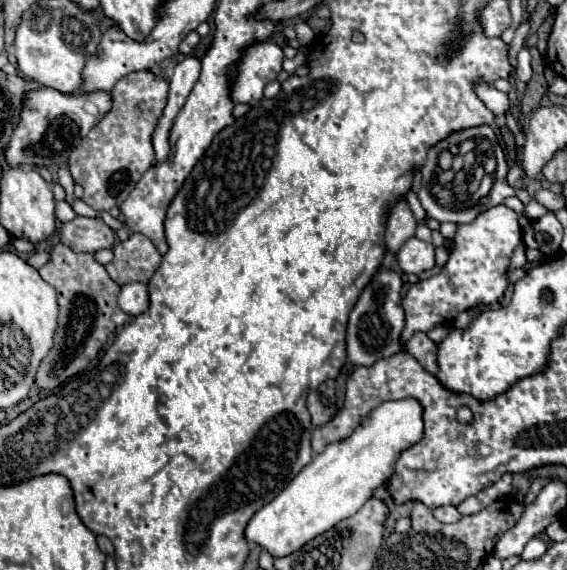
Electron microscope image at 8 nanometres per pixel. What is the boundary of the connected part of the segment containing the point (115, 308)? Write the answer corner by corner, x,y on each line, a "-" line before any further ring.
57,243
49,251
49,261
39,269
39,275
55,287
59,301
59,323
53,337
53,347
41,361
35,383
41,391
51,391
65,383
75,373
83,371
107,343
107,339
125,325
129,317
119,309
117,295
121,287
109,277
105,267
87,253
73,253
63,243

